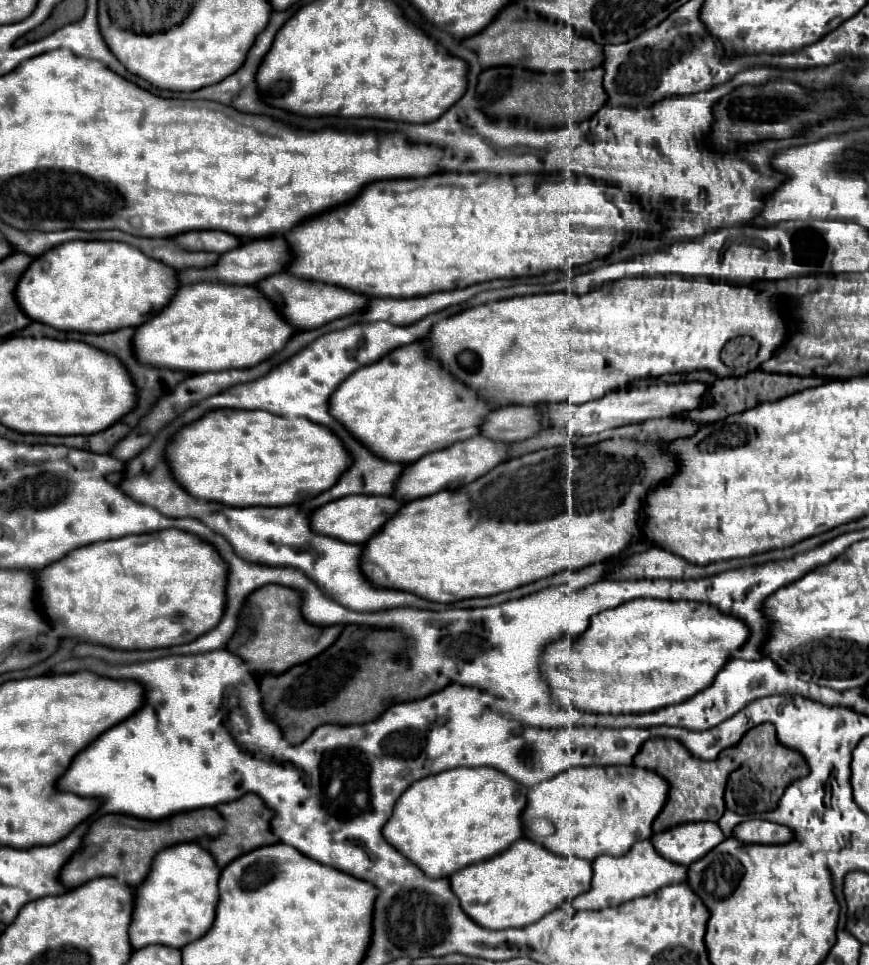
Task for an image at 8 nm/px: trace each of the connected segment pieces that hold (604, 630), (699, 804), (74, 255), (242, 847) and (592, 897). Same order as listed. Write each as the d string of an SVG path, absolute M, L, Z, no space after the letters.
M635 598L635 600L629 600L613 610L605 610L605 612L599 612L591 618L587 630L579 636L579 638L561 638L561 640L555 640L551 644L545 646L543 650L543 658L541 658L541 668L543 668L543 678L549 686L549 694L553 698L553 702L559 706L559 708L577 708L581 712L589 712L589 714L643 714L643 712L653 712L653 710L659 710L659 708L665 708L665 706L671 706L671 704L679 704L687 698L691 698L693 694L701 692L703 688L707 688L715 674L721 670L721 666L731 658L731 652L737 650L749 636L749 630L747 626L733 618L733 616L725 616L721 614L717 608L709 606L709 604L699 604L699 602L685 602L685 600L679 600L679 602L669 602L669 600L651 600L651 598Z
M653 738L647 740L633 758L635 766L657 772L669 784L669 796L663 810L657 814L653 822L653 832L663 832L671 826L685 822L717 822L725 812L723 790L729 774L735 770L735 762L731 760L699 760L689 756L685 746L673 738Z
M67 242L37 256L15 288L19 308L33 322L63 332L103 334L153 318L175 294L175 270L123 242Z
M245 794L245 796L241 796L239 800L233 800L233 802L229 802L229 804L219 804L217 806L217 812L223 816L223 820L227 822L227 826L225 826L225 836L227 836L227 840L231 840L231 842L227 842L229 846L221 846L221 848L209 848L209 852L211 852L211 856L215 858L215 862L217 862L217 866L225 866L227 862L231 862L233 858L237 858L237 856L241 856L241 854L245 854L245 852L251 852L253 848L259 848L259 846L267 846L267 844L275 844L277 842L277 838L273 836L273 832L271 832L271 828L269 828L269 820L271 820L271 810L269 808L265 808L265 804L259 800L259 796L255 796L255 794Z
M641 840L631 846L631 850L623 856L599 856L593 860L591 868L595 870L591 878L591 890L585 894L579 894L579 898L573 898L571 904L575 910L599 910L599 908L613 908L623 902L629 902L633 898L649 896L657 892L663 886L679 884L687 880L687 866L673 864L665 858L661 858L655 848L651 846L651 840Z

